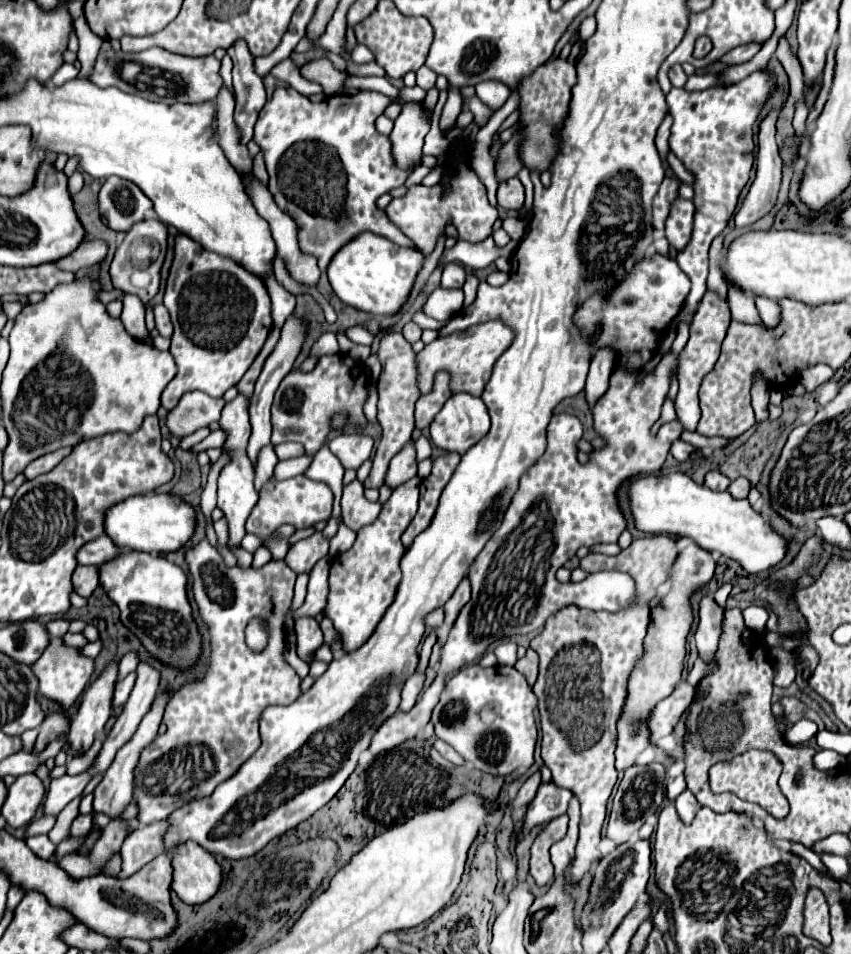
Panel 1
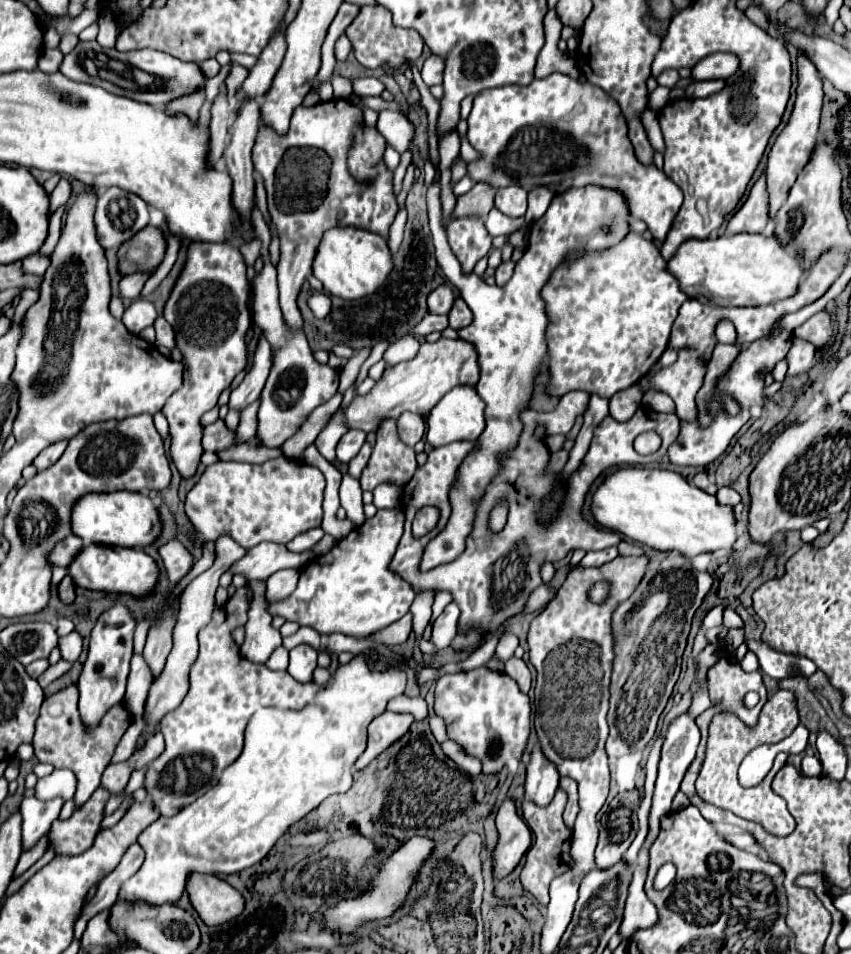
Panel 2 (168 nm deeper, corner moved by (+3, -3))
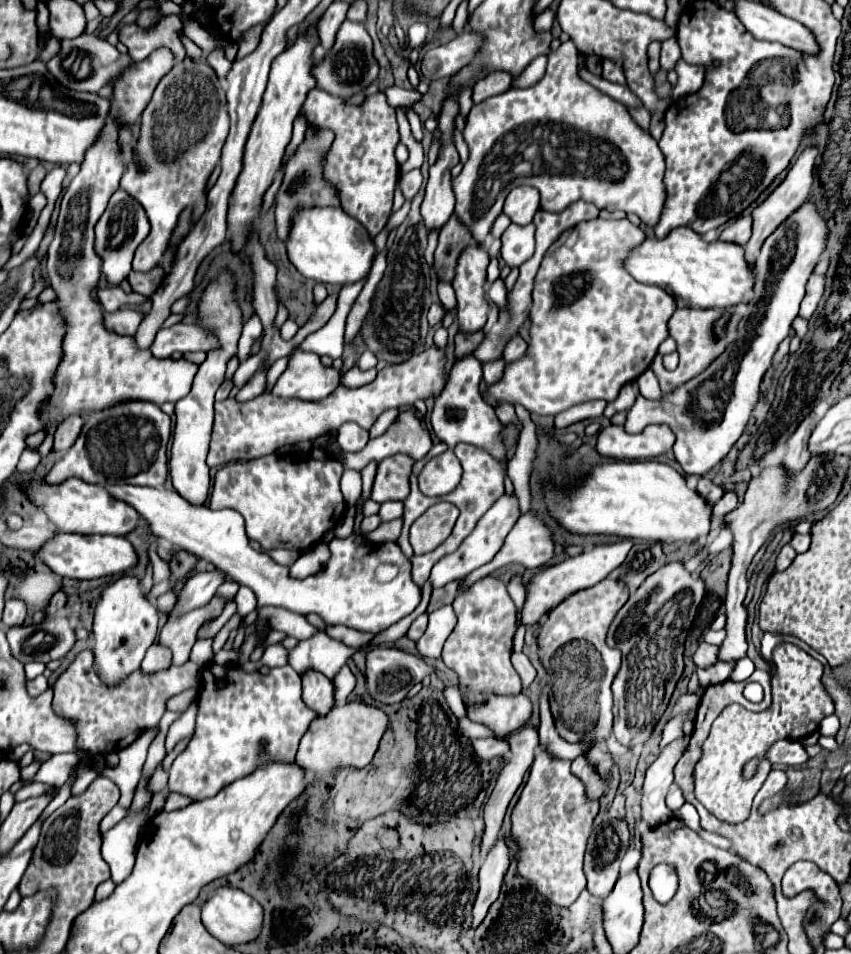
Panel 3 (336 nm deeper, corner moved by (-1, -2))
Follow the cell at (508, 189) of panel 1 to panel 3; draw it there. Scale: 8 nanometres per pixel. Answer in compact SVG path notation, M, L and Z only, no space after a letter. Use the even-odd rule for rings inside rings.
M517 186L509 192L503 212L511 218L513 224L525 226L533 220L537 208L539 208L539 190L533 186Z

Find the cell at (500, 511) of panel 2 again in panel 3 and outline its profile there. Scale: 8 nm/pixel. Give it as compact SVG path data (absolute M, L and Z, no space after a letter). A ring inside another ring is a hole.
M503 494L483 516L481 520L477 522L475 530L465 538L465 542L453 552L453 554L447 554L445 558L441 558L433 570L431 570L431 582L433 582L433 588L441 588L445 586L447 582L451 580L461 580L463 576L471 574L475 568L487 564L493 560L493 556L499 552L499 548L503 546L509 530L515 526L515 520L519 518L519 504L517 504L517 498L515 496L507 496Z

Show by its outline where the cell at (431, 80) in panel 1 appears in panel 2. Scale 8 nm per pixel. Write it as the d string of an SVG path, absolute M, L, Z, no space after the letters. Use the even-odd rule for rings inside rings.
M431 55L429 59L425 59L425 65L421 69L421 77L423 81L427 83L427 87L433 87L433 85L441 85L441 75L443 75L443 59L437 57L437 55Z

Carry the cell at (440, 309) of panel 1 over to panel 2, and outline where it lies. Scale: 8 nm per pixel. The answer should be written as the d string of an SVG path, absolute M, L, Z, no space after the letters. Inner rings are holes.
M379 339L373 347L370 356L367 361L361 366L361 371L357 377L356 388L367 377L369 368L382 359L384 352L389 347L390 342L388 339Z

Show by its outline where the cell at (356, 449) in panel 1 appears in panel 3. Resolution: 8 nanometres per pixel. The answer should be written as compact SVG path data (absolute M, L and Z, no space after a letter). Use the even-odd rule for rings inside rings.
M347 422L337 430L337 442L345 452L357 452L369 442L369 432L355 422Z

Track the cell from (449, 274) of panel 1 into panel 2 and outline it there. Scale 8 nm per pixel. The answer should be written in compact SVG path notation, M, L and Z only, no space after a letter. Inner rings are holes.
M443 283L443 285L439 285L439 287L429 295L429 301L427 301L427 303L429 303L429 311L431 311L431 313L445 315L445 313L449 313L453 301L455 301L453 289Z

